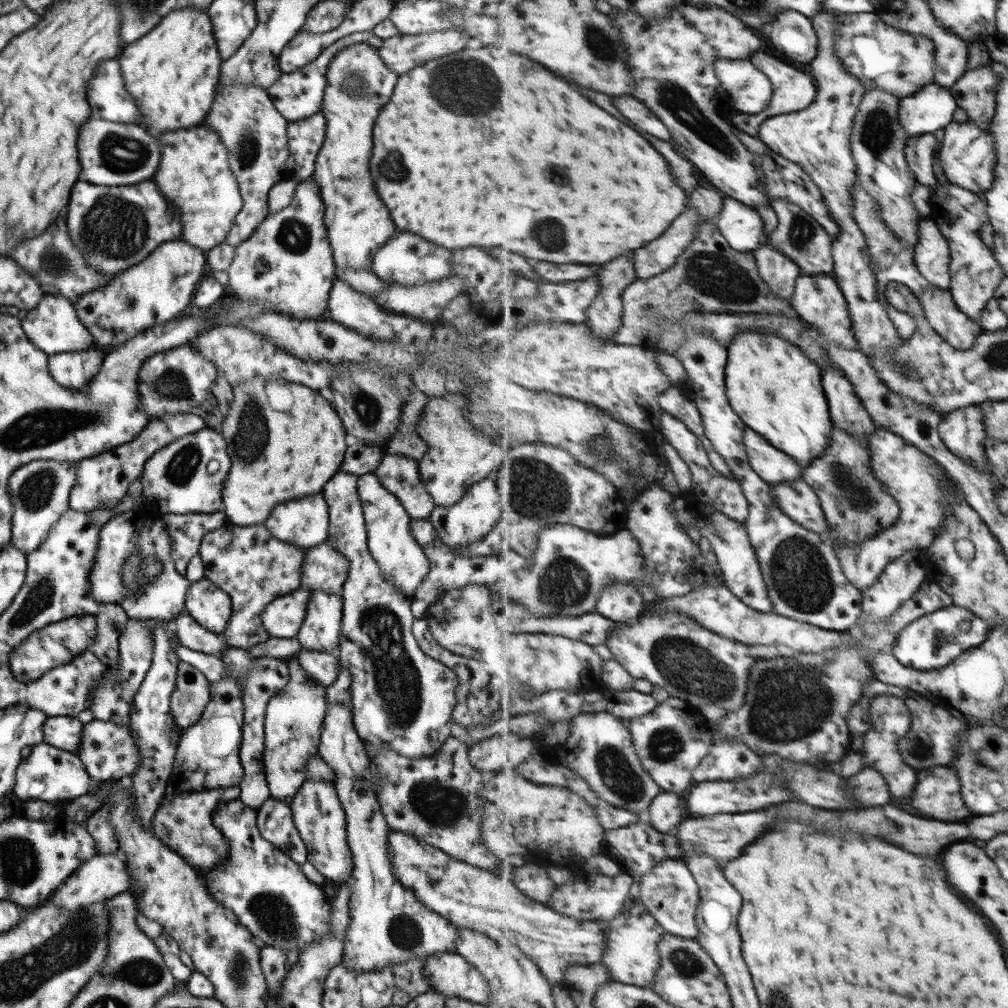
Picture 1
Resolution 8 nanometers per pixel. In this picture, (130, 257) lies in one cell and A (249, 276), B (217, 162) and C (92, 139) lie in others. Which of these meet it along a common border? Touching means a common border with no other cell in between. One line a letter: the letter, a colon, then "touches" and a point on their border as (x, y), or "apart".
A: apart
B: touches (169, 206)
C: touches (112, 185)

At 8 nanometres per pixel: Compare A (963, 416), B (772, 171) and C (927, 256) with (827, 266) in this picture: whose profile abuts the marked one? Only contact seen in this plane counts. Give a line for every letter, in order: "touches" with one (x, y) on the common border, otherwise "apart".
A: apart
B: touches (808, 213)
C: apart

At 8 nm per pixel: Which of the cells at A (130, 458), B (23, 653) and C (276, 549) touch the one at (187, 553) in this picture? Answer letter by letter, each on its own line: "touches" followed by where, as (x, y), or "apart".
A: apart
B: apart
C: touches (207, 532)

